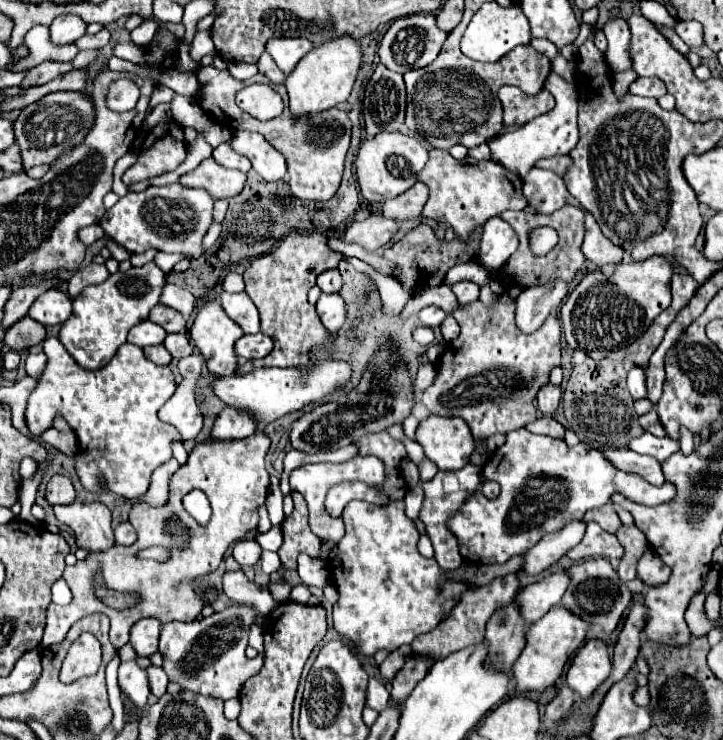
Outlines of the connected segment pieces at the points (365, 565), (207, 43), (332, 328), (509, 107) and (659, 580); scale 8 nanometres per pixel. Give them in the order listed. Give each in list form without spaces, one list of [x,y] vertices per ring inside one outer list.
[[[350,501],[344,507],[342,521],[346,527],[346,535],[338,543],[338,557],[330,561],[330,573],[334,585],[340,593],[338,603],[334,605],[334,629],[356,645],[360,655],[374,655],[378,649],[396,649],[400,645],[408,645],[414,637],[432,631],[444,613],[450,613],[458,603],[460,595],[470,589],[464,583],[448,581],[446,573],[438,567],[434,559],[426,559],[418,553],[418,531],[414,521],[404,515],[404,503],[392,503],[390,507],[374,507],[372,503]]]
[[[206,29],[206,31],[198,31],[196,37],[194,37],[194,43],[192,43],[190,57],[192,57],[196,63],[200,63],[200,59],[202,59],[206,53],[210,53],[210,51],[214,51],[214,43],[212,43],[210,29]]]
[[[320,295],[316,311],[322,317],[324,327],[330,333],[336,333],[344,325],[346,305],[344,305],[344,299],[340,295]]]
[[[502,87],[498,97],[504,107],[504,125],[524,125],[530,119],[548,113],[554,107],[554,97],[542,89],[538,95],[526,95],[518,87]]]
[[[646,551],[638,561],[638,577],[648,585],[662,585],[670,577],[670,569],[654,555],[654,551]]]

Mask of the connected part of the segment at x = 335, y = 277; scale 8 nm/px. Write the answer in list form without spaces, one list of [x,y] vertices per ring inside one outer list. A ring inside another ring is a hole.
[[[330,269],[318,275],[318,287],[322,289],[322,293],[338,293],[342,287],[342,277],[338,273],[338,269]]]

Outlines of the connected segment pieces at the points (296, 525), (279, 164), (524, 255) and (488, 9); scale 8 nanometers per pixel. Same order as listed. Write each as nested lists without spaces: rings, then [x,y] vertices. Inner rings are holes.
[[[292,493],[292,499],[294,499],[294,513],[288,515],[280,525],[284,533],[284,543],[278,551],[282,569],[296,569],[298,553],[304,551],[310,557],[320,557],[322,549],[322,541],[310,531],[306,501],[298,493]]]
[[[236,131],[230,141],[236,153],[242,153],[250,159],[252,169],[266,181],[280,181],[286,177],[286,159],[276,151],[260,133],[254,131]]]
[[[564,207],[564,209],[560,209],[560,211],[552,213],[552,215],[532,215],[532,213],[526,213],[526,211],[504,211],[502,217],[514,227],[514,231],[520,237],[518,251],[504,265],[504,269],[508,271],[508,279],[512,283],[524,283],[526,287],[532,287],[532,285],[548,283],[550,279],[566,279],[566,281],[574,279],[580,265],[586,261],[586,257],[580,251],[580,243],[582,243],[582,235],[584,235],[584,211],[582,209]],[[536,227],[554,227],[560,233],[558,245],[544,257],[536,257],[528,249],[528,233],[532,229],[536,229]]]
[[[490,1],[490,3],[484,3],[478,9],[478,13],[472,17],[472,21],[468,23],[468,27],[462,35],[460,49],[466,57],[470,57],[474,61],[484,61],[484,63],[490,61],[492,63],[492,61],[498,61],[500,57],[504,57],[514,47],[528,45],[531,39],[528,17],[522,13],[520,7],[516,7],[516,5],[500,7],[496,1]]]

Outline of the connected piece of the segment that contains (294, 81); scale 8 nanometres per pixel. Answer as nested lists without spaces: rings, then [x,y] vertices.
[[[350,35],[330,39],[310,49],[300,59],[296,69],[286,77],[286,87],[290,95],[290,111],[294,115],[308,115],[308,113],[326,111],[330,107],[336,107],[338,103],[344,103],[350,97],[360,65],[362,65],[362,45]]]

